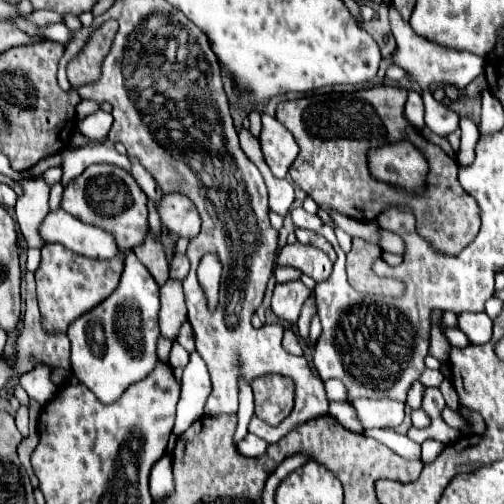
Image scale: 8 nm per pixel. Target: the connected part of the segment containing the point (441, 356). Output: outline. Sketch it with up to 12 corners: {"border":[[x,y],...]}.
{"border":[[437,325],[431,329],[429,353],[439,361],[449,359],[447,337]]}

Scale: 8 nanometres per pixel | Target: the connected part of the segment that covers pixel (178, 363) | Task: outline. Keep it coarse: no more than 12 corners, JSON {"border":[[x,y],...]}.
{"border":[[175,341],[169,355],[171,367],[183,369],[189,353]]}

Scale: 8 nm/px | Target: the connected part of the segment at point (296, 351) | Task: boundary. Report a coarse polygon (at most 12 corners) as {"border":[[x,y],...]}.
{"border":[[285,327],[283,347],[287,353],[301,355],[301,345],[291,327]]}

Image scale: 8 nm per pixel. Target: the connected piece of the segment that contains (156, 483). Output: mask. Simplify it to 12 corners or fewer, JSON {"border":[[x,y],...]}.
{"border":[[165,453],[151,469],[151,495],[173,491],[171,457]]}

